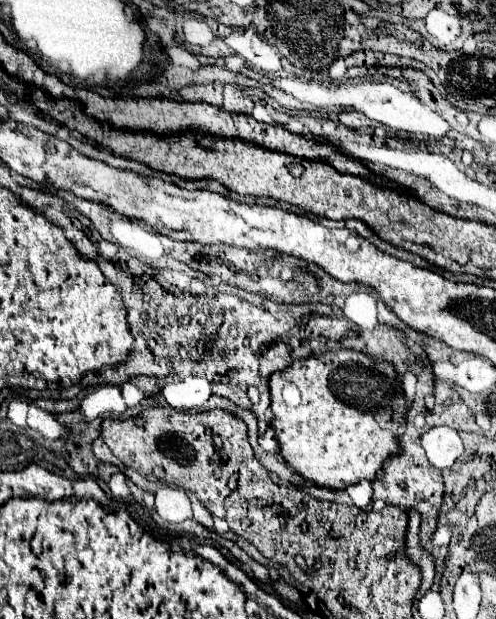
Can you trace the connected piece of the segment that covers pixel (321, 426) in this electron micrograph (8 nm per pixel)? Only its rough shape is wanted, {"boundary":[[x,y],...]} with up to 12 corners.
{"boundary":[[329,351],[273,373],[283,459],[319,487],[401,453],[393,365]]}

